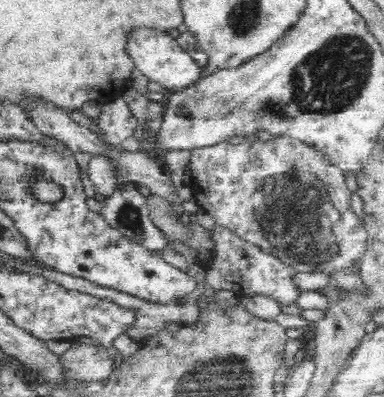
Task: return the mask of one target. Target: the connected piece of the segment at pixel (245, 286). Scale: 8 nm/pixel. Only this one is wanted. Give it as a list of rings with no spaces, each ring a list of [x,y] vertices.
[[[215,224],[212,230],[215,253],[210,267],[206,270],[204,280],[206,284],[218,290],[231,290],[236,297],[248,295],[266,295],[280,303],[280,307],[296,303],[300,294],[292,276],[295,270],[282,262],[273,254],[264,252],[255,244],[250,244],[236,236],[234,232]]]

